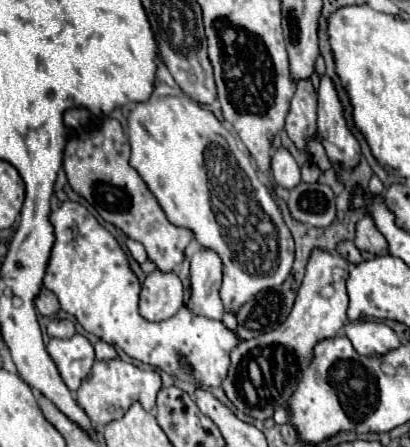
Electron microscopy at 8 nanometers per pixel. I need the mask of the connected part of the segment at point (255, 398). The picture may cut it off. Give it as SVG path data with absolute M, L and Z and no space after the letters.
M313 248L289 318L279 328L269 330L259 338L239 342L231 352L231 368L227 380L223 382L223 390L227 398L237 406L237 410L259 420L271 418L273 412L279 406L285 406L289 396L293 396L305 368L313 360L315 344L327 336L339 334L347 318L345 312L349 298L345 280L333 280L333 270L337 266L341 266L345 272L349 270L349 262L343 256Z

